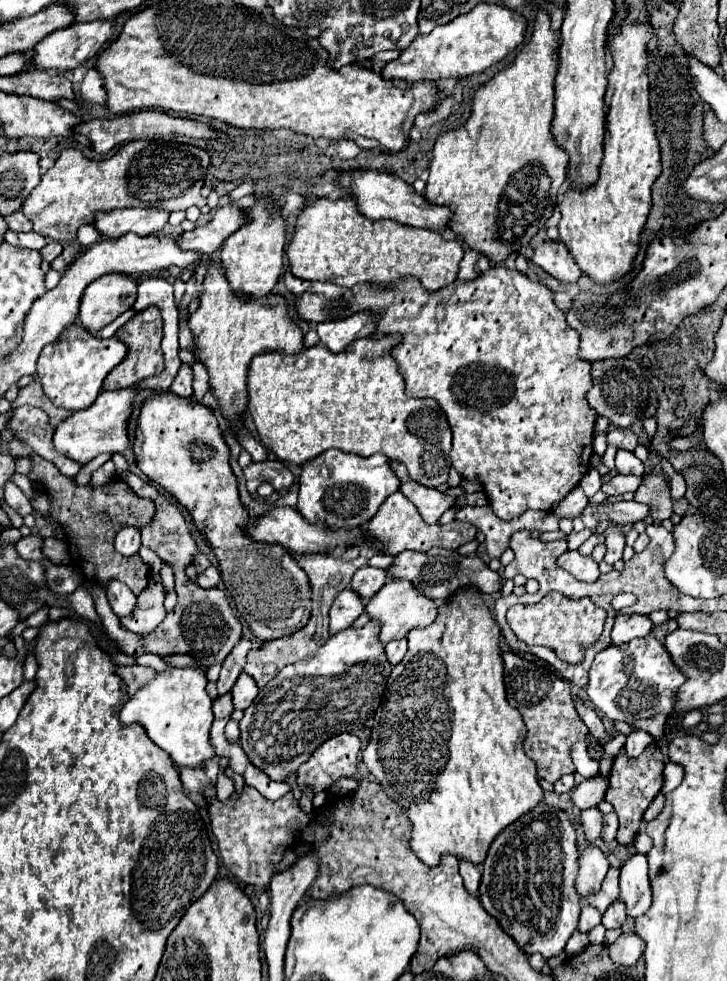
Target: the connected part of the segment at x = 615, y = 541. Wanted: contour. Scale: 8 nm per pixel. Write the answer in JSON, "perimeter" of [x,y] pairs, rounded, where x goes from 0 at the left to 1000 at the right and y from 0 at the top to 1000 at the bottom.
{"perimeter":[[[836,539],[834,541],[834,566],[831,566],[831,572],[845,576],[850,570],[856,570],[856,560],[858,560],[858,547],[853,541],[842,541]]]}

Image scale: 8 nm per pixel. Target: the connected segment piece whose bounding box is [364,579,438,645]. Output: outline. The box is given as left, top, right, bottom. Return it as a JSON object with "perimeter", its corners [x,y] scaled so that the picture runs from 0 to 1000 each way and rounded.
{"perimeter":[[[542,590],[542,592],[534,592],[517,607],[514,611],[509,611],[503,617],[501,617],[501,625],[509,629],[509,633],[520,635],[523,637],[523,655],[534,655],[539,651],[553,651],[564,641],[569,639],[586,639],[591,637],[597,631],[600,631],[600,621],[602,621],[602,615],[583,609],[578,602],[572,602],[567,598],[567,594],[561,592],[553,592],[553,590]]]}

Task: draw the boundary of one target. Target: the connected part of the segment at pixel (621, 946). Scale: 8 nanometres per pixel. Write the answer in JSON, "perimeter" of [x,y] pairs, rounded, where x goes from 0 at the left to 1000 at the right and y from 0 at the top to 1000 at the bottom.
{"perimeter":[[[856,951],[842,963],[836,963],[836,969],[845,982],[872,984],[886,971],[886,961],[872,951]]]}

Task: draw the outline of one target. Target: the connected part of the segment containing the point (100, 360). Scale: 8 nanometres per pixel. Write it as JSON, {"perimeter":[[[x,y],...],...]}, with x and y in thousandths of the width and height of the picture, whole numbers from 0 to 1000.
{"perimeter":[[[99,331],[80,344],[77,350],[58,356],[52,366],[52,386],[72,411],[94,419],[110,419],[132,409],[135,401],[140,399],[140,388],[171,364],[173,352],[160,344],[132,346],[110,331]]]}

